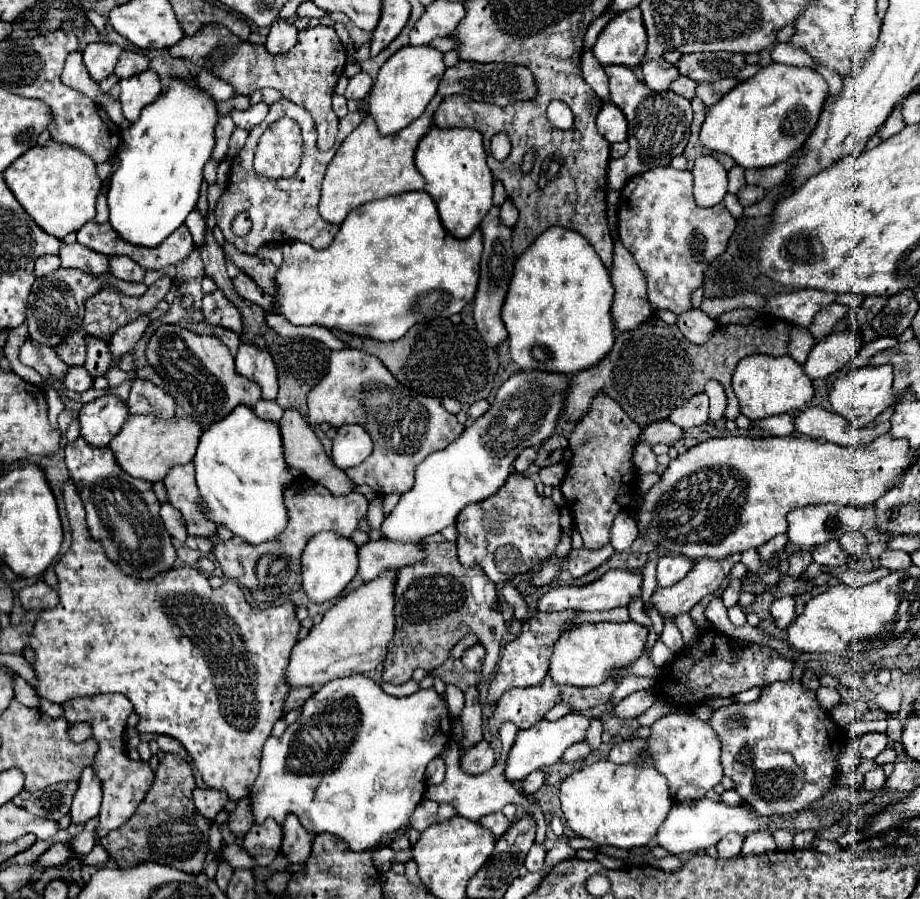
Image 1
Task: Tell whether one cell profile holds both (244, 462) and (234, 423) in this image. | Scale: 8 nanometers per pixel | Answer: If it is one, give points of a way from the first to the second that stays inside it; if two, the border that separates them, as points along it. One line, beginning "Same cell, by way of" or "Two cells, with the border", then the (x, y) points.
Same cell, by way of (240, 464)

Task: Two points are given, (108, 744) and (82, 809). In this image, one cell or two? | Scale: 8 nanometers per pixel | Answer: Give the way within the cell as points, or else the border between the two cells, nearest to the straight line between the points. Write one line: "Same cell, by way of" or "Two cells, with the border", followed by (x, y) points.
Two cells, with the border (92, 765), (93, 770), (95, 771), (97, 778), (101, 781), (103, 787), (102, 804), (98, 816)

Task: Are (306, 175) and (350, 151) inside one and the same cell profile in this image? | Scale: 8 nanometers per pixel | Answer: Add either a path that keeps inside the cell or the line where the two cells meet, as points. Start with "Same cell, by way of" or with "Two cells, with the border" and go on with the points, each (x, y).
Two cells, with the border (340, 226), (325, 222), (319, 214), (318, 205), (321, 197), (322, 181), (329, 162), (331, 162), (337, 150), (342, 146), (343, 140), (368, 115)

